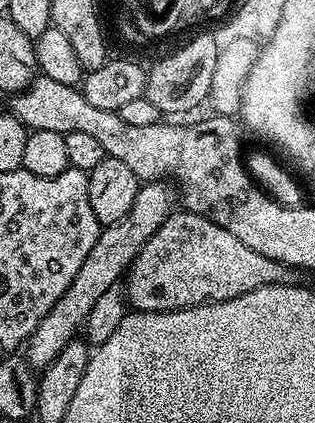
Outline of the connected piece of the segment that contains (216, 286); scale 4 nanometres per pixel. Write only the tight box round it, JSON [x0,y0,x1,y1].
[126,210,294,312]

